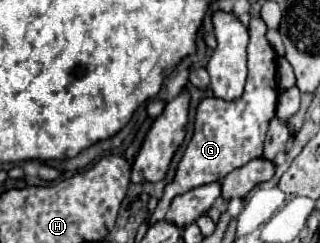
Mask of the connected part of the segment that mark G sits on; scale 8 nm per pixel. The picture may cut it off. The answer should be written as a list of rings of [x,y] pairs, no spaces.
[[[250,17],[248,33],[248,79],[244,93],[236,101],[220,101],[218,97],[206,97],[196,107],[194,135],[186,145],[180,163],[176,167],[176,177],[164,187],[164,195],[158,201],[156,211],[150,217],[150,223],[162,221],[172,199],[194,187],[222,181],[230,171],[246,165],[248,161],[262,155],[264,137],[268,131],[270,119],[276,115],[278,101],[278,75],[276,75],[276,51],[266,39],[266,23],[260,17]]]

